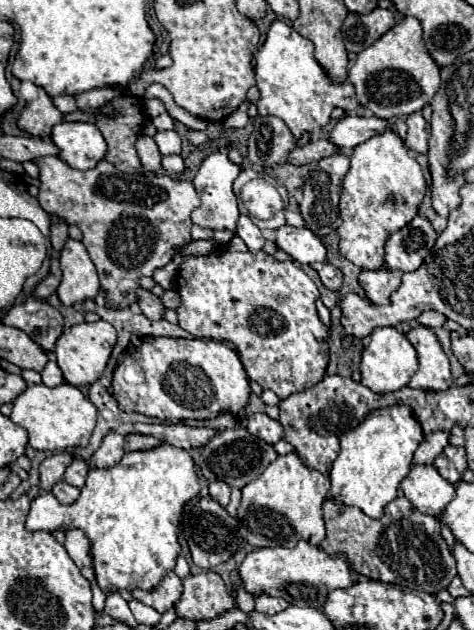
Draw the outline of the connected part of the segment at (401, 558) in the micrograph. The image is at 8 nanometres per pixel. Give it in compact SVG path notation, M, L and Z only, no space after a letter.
M403 496L385 506L381 520L371 520L357 508L337 506L333 500L327 500L323 504L323 520L327 536L321 542L321 550L325 550L329 556L345 554L349 566L371 580L437 594L457 576L455 558L449 554L447 544L441 538L439 520L435 516L421 514Z

